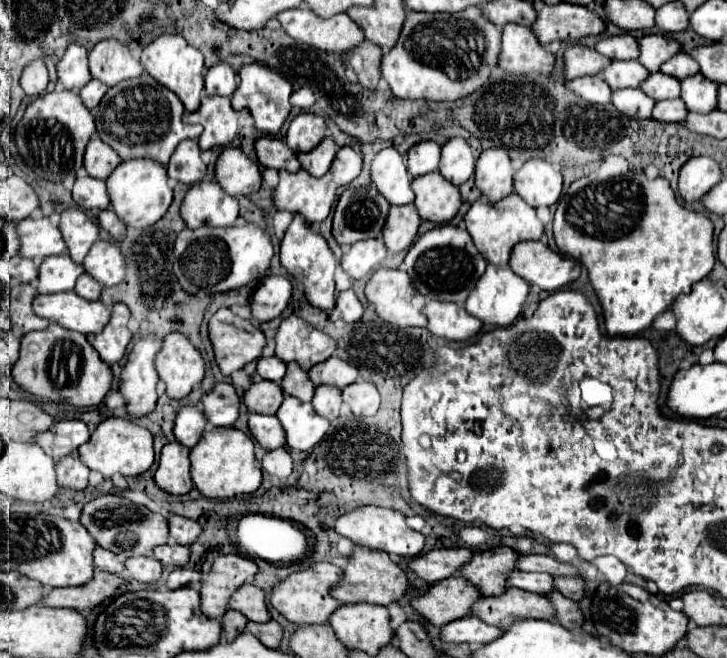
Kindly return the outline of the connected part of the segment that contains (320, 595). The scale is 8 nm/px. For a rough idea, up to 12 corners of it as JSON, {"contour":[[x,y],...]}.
{"contour":[[314,563],[272,587],[290,623],[326,623],[340,567]]}

